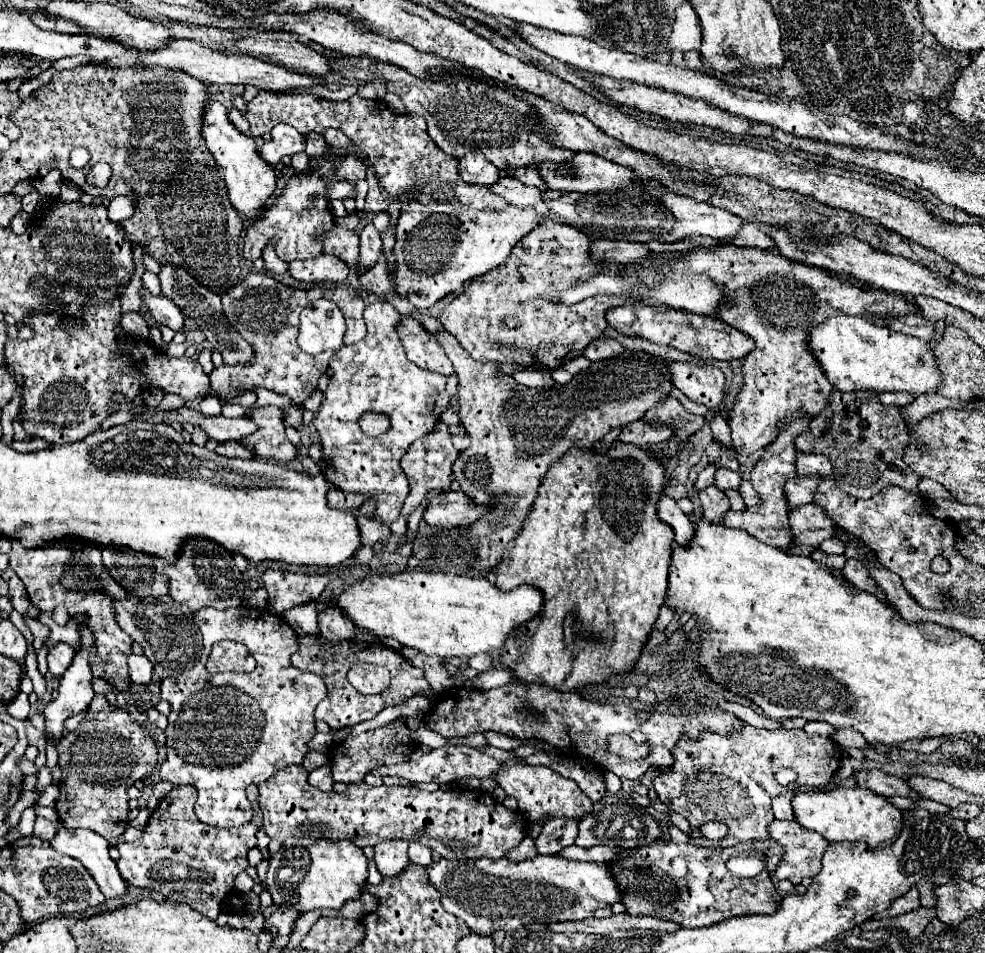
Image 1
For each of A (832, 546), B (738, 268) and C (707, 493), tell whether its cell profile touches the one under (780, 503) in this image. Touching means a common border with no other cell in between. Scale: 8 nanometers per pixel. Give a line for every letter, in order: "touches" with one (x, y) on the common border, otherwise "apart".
A: apart
B: touches (784, 429)
C: touches (722, 515)

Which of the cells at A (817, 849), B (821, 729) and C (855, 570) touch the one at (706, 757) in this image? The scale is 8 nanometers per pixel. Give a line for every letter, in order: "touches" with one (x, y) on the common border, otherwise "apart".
A: touches (768, 826)
B: touches (817, 735)
C: apart

